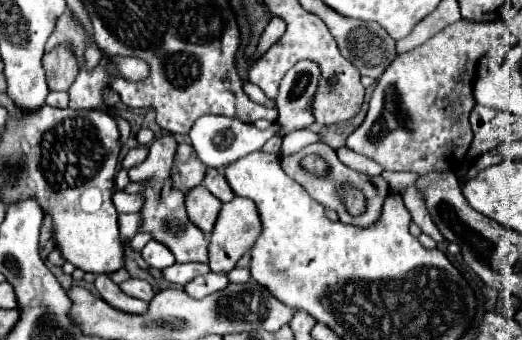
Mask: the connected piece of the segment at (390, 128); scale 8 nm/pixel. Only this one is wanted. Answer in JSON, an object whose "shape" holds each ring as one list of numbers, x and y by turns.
{"shape":[[457,20,451,26,443,28,443,32,435,34,425,44,399,54,391,66,379,78,365,120,353,134,347,138,347,148,375,160,383,170,393,172,415,172,417,176,425,176,429,172,449,172,459,170,473,140,473,132,469,126,469,112,475,106,473,84,477,74,479,58,489,50,491,40,499,38,505,32,505,24,501,20,495,22,475,22,475,20]]}

